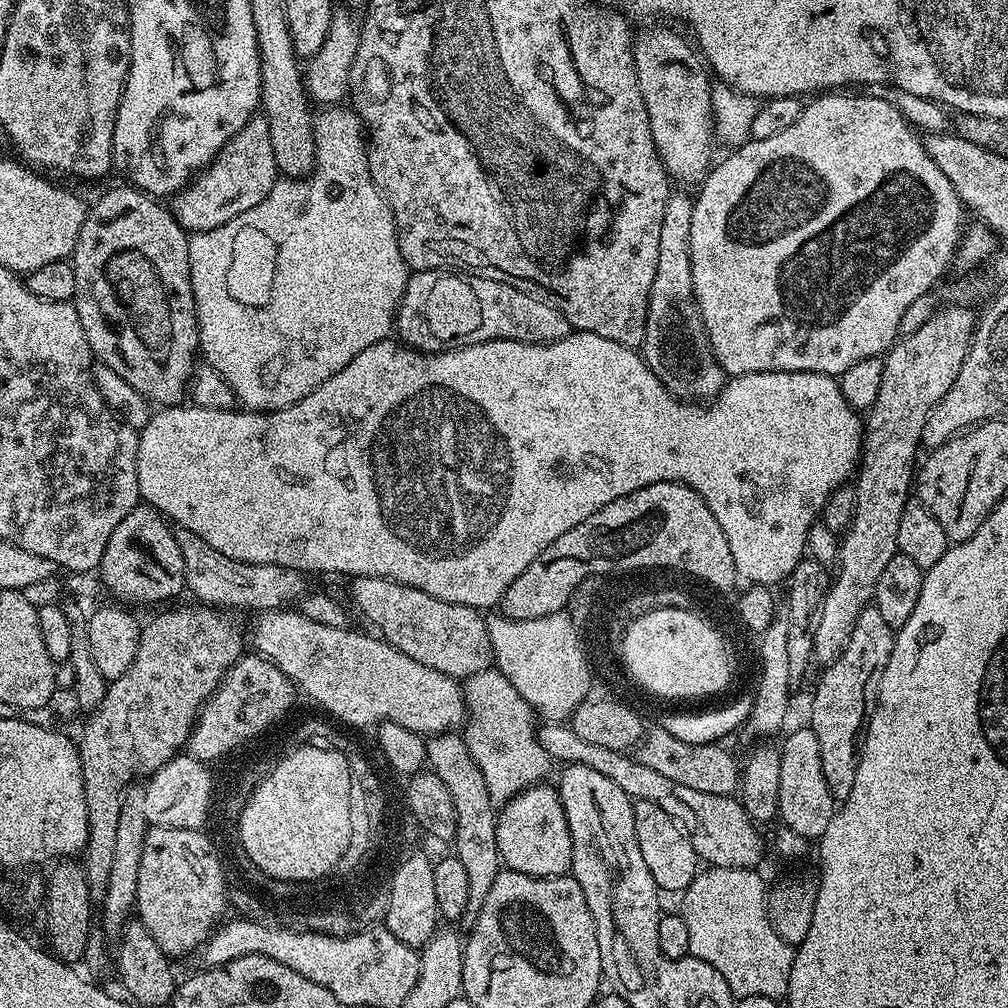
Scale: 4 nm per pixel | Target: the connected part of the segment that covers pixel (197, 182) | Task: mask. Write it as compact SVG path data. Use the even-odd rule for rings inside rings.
M254 114L220 148L217 156L206 167L195 173L194 179L187 186L179 189L171 197L170 211L180 227L189 233L205 232L211 228L246 214L253 206L258 206L266 194L275 186L278 179L274 162L274 146L270 146L270 126L263 114Z

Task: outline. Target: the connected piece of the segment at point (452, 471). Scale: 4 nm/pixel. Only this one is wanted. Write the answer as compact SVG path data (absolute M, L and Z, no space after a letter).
M573 331L561 340L555 340L553 344L524 344L521 340L491 340L481 344L471 344L465 348L450 348L446 352L422 352L418 348L409 348L407 344L399 339L389 338L378 342L374 346L366 346L366 350L362 350L362 354L358 354L358 358L354 358L346 366L342 366L342 370L338 370L338 374L334 374L334 378L322 382L322 386L318 386L313 392L306 394L306 398L286 406L281 412L253 412L251 410L227 412L226 410L210 410L209 408L195 406L184 407L164 406L153 411L152 417L146 422L146 426L139 429L140 441L138 442L138 458L136 459L138 490L140 491L141 501L147 507L155 508L161 516L171 521L176 528L185 528L194 534L198 534L198 538L202 538L202 542L214 546L214 550L226 554L226 558L238 558L238 562L273 564L279 568L293 568L305 574L311 574L311 572L345 572L345 577L348 578L354 576L382 576L386 580L393 580L399 584L422 590L434 598L442 598L442 602L454 602L477 610L495 609L499 605L500 599L506 594L510 582L514 582L514 578L518 578L518 574L522 574L522 570L526 570L526 566L530 566L530 562L534 562L534 558L538 558L538 554L542 554L542 550L546 550L546 546L550 542L554 542L554 538L562 538L562 534L566 534L566 530L578 526L578 522L586 522L586 518L590 518L590 514L602 510L602 506L614 502L614 498L622 498L626 494L630 494L634 490L642 490L642 486L650 486L654 482L689 484L693 490L703 496L706 506L710 506L710 514L714 514L714 518L718 518L718 526L722 526L722 534L726 534L726 542L730 542L730 554L734 554L737 577L749 585L776 586L779 580L780 583L787 581L789 574L794 570L794 566L798 566L798 562L805 559L808 532L813 524L821 519L830 494L834 494L836 488L842 487L843 484L849 483L853 479L864 447L864 426L861 413L848 405L837 377L827 376L821 372L755 372L754 374L729 379L723 390L705 404L685 402L668 391L668 387L657 378L654 370L650 370L650 366L637 349L627 348L624 344L614 342L610 338L602 338L593 332L578 331Z

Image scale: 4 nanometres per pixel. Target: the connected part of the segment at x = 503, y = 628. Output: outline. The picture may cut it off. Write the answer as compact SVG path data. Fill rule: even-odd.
M492 614L487 617L490 646L494 668L510 680L511 686L529 703L537 717L543 712L565 712L571 717L574 709L589 695L588 687L594 681L593 673L588 673L590 660L582 658L577 647L575 632L562 616L550 614L548 618L531 619L520 622L507 620L502 614Z

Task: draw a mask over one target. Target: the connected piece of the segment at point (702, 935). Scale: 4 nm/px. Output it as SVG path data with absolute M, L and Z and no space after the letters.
M705 867L703 870L697 871L696 877L690 882L690 886L685 888L679 897L680 908L678 914L686 922L686 931L690 933L690 953L698 957L702 962L710 962L710 966L714 966L714 970L718 970L718 974L722 974L722 978L726 978L726 986L731 990L733 997L756 997L766 996L775 1000L783 999L788 993L788 983L790 982L790 970L794 966L794 958L796 957L796 948L788 944L775 932L774 926L768 917L768 901L766 899L766 885L764 880L759 876L756 868L713 868Z

